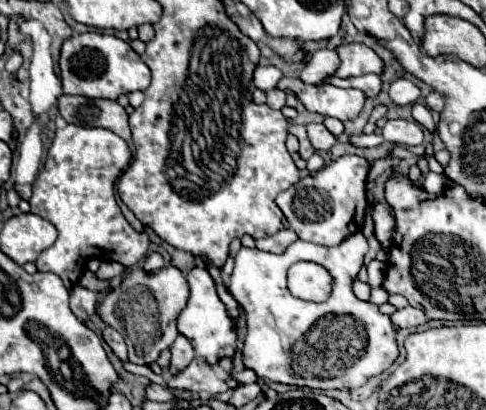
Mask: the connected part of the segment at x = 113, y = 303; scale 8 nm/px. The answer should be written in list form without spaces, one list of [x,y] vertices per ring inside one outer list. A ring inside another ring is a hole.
[[[163,267],[149,275],[143,269],[133,271],[117,289],[109,291],[105,301],[99,305],[99,317],[117,329],[129,347],[129,361],[149,367],[157,363],[163,349],[171,347],[177,339],[175,319],[185,307],[189,297],[189,287],[185,275],[175,267]]]

